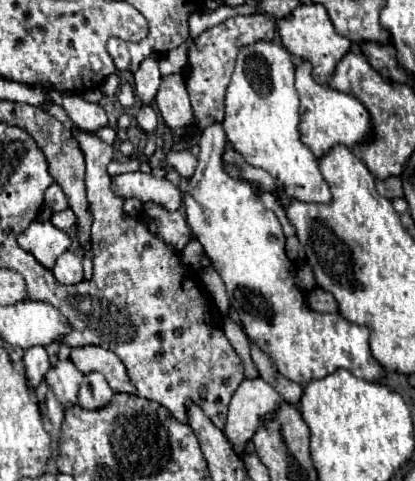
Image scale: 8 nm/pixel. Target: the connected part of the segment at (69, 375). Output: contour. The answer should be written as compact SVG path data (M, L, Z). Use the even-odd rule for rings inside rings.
M58 362L56 368L50 368L46 374L48 386L54 390L58 402L64 408L72 408L78 404L78 390L82 386L82 378L84 374L70 362Z

